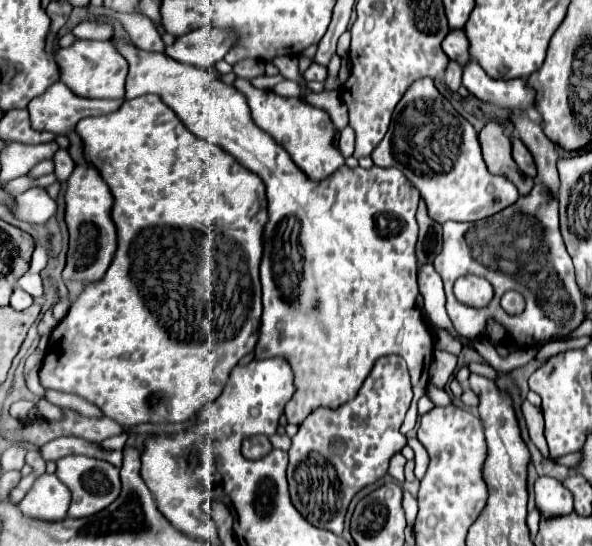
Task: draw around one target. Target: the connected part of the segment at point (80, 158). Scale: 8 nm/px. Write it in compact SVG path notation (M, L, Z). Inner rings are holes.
M57 81L53 83L43 95L35 97L31 103L29 103L29 113L31 113L31 127L37 129L37 131L51 131L55 135L65 135L70 140L69 153L71 159L81 165L86 162L86 156L84 151L84 145L79 135L77 134L75 127L77 127L77 121L85 119L85 117L91 117L91 115L105 115L105 113L111 113L115 111L119 105L123 103L123 99L119 101L101 101L101 99L87 99L87 97L79 97L79 95L73 95L69 91L69 87L65 87L65 83Z

